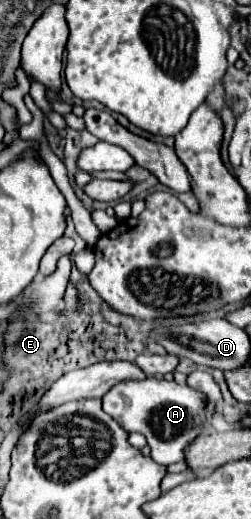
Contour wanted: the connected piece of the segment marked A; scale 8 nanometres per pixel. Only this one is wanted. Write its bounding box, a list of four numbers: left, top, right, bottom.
[102,377,210,467]

